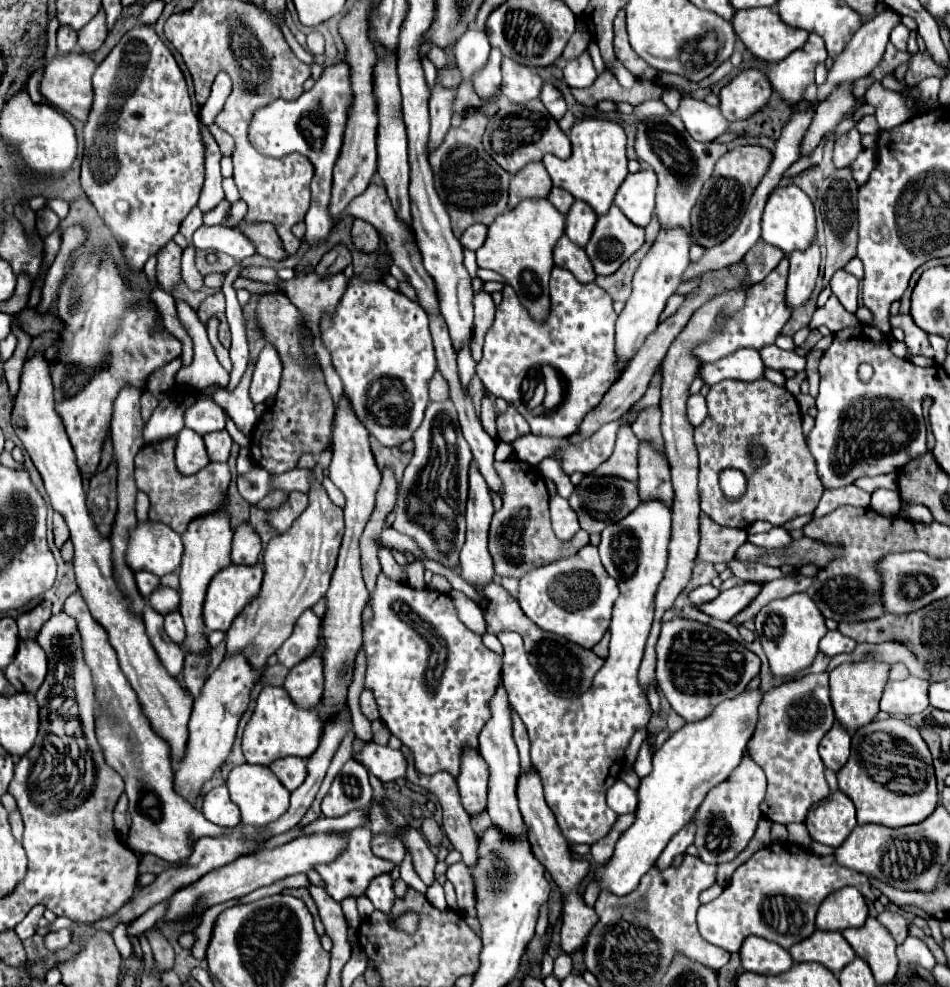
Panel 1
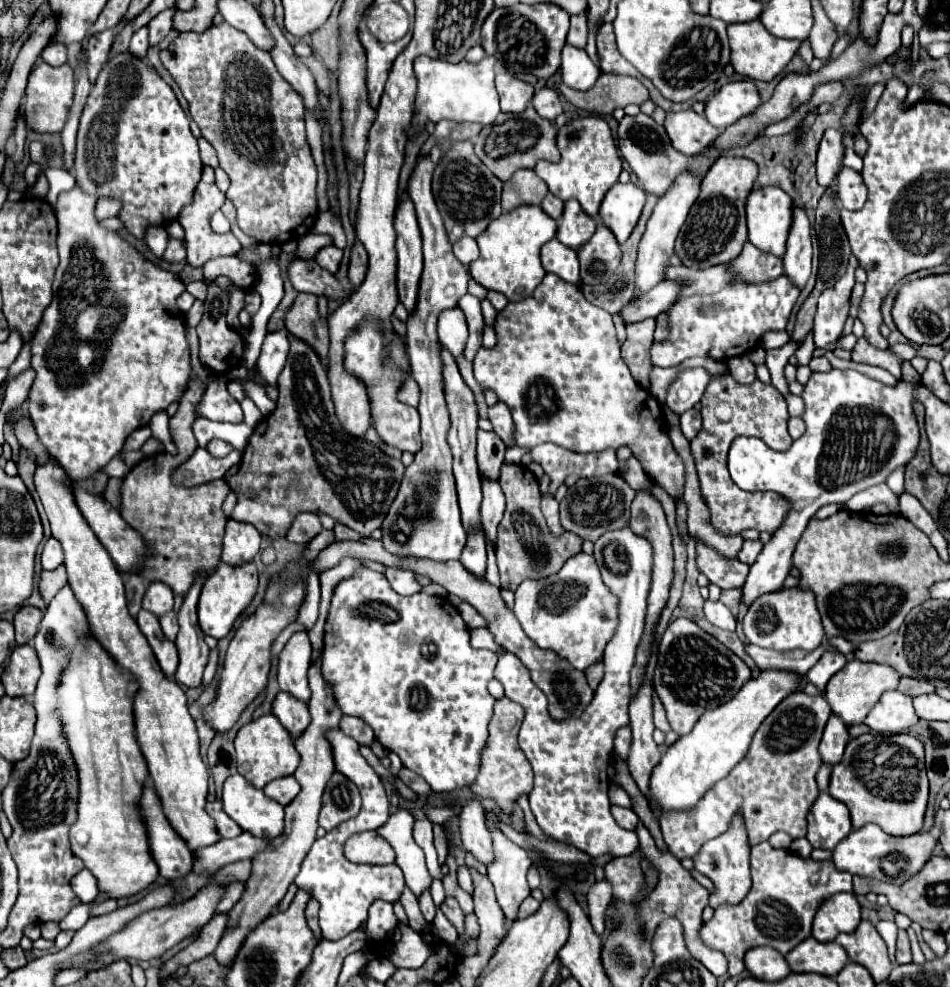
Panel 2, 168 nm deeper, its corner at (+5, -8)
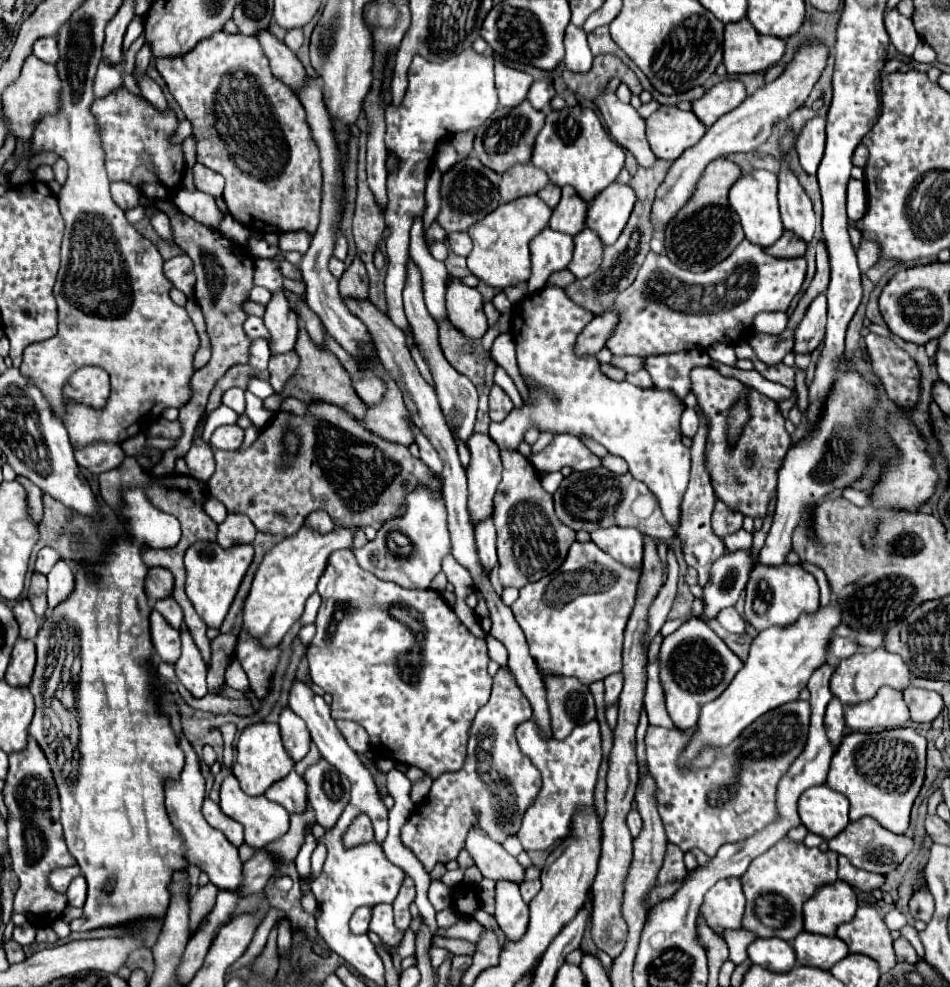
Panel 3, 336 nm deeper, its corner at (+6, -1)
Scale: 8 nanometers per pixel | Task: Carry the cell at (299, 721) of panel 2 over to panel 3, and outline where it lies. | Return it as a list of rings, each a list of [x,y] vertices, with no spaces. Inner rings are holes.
[[[288,706],[282,708],[278,724],[280,724],[284,748],[298,762],[308,752],[308,748],[310,748],[310,734],[308,734],[306,724]]]

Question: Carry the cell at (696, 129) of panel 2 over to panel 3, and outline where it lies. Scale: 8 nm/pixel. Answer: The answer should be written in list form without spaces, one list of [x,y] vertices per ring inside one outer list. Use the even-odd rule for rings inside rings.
[[[660,106],[646,120],[646,128],[648,142],[662,160],[676,160],[706,132],[706,126],[700,124],[694,112],[684,112],[678,106]]]

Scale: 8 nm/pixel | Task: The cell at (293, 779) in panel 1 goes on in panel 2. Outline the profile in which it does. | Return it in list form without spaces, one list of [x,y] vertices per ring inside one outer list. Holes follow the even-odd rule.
[[[281,777],[281,779],[275,779],[275,781],[267,783],[263,791],[265,791],[267,797],[275,799],[279,805],[285,807],[285,805],[289,805],[297,797],[301,787],[295,781],[295,777]]]

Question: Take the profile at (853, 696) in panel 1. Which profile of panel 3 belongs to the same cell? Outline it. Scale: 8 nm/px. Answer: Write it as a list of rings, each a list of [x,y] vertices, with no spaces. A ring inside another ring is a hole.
[[[876,648],[866,654],[854,654],[850,658],[840,660],[840,664],[836,666],[832,680],[830,680],[830,690],[842,704],[868,702],[876,696],[878,688],[882,688],[882,686],[890,686],[896,690],[904,690],[910,686],[910,670],[906,668],[904,660],[900,656],[886,652],[884,648]]]

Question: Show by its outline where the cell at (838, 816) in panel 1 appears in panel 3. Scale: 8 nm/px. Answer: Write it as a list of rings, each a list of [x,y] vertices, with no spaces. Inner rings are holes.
[[[826,784],[814,786],[802,792],[798,814],[808,832],[832,840],[848,826],[848,800]]]

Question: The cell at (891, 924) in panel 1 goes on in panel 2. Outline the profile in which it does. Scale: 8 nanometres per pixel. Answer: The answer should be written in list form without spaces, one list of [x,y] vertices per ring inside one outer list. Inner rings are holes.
[[[899,931],[899,937],[897,937],[897,955],[895,955],[895,961],[897,965],[903,965],[903,963],[911,963],[911,949],[909,949],[909,939],[907,939],[907,931]]]

